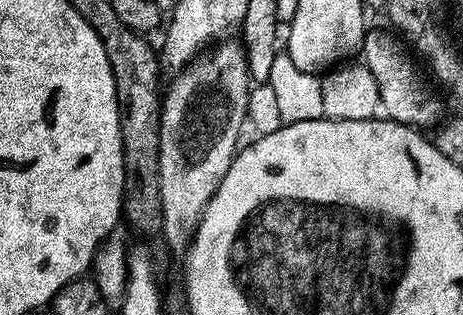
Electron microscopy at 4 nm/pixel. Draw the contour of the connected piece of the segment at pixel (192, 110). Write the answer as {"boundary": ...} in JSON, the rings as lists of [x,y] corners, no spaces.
{"boundary":[[[225,38],[214,43],[201,53],[196,60],[186,64],[177,73],[178,76],[164,89],[161,102],[161,133],[159,133],[159,154],[157,155],[157,177],[161,195],[161,230],[165,244],[178,258],[184,257],[193,236],[197,233],[197,224],[201,215],[219,190],[234,156],[239,151],[237,139],[241,136],[241,127],[245,128],[248,96],[251,81],[245,49],[233,38]]]}

